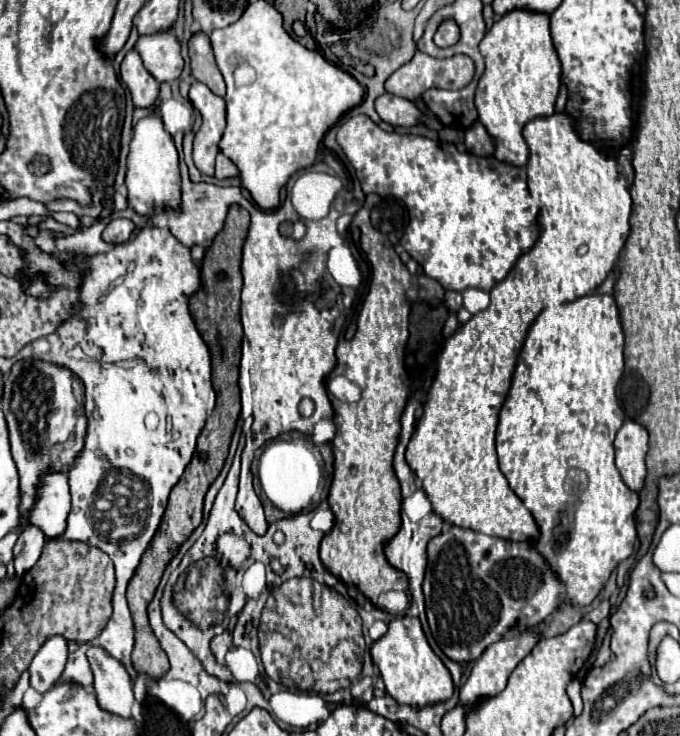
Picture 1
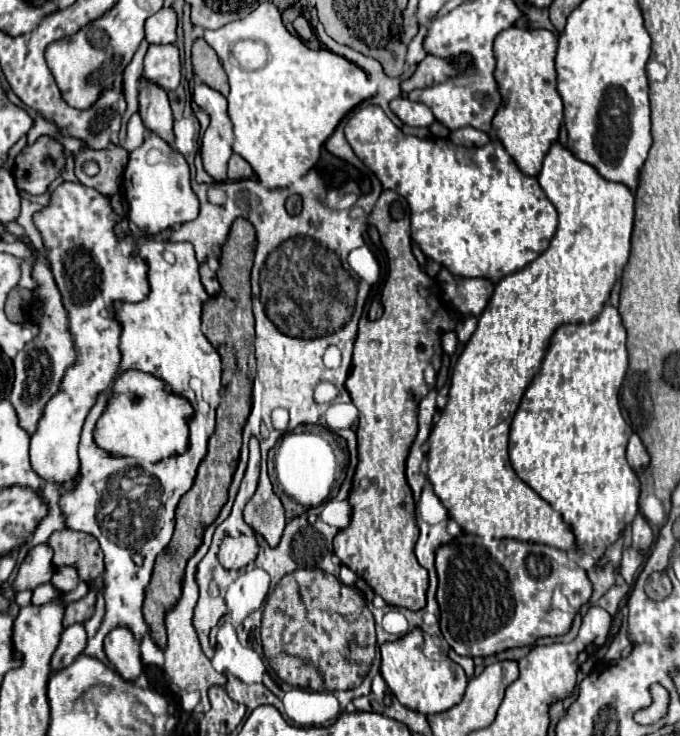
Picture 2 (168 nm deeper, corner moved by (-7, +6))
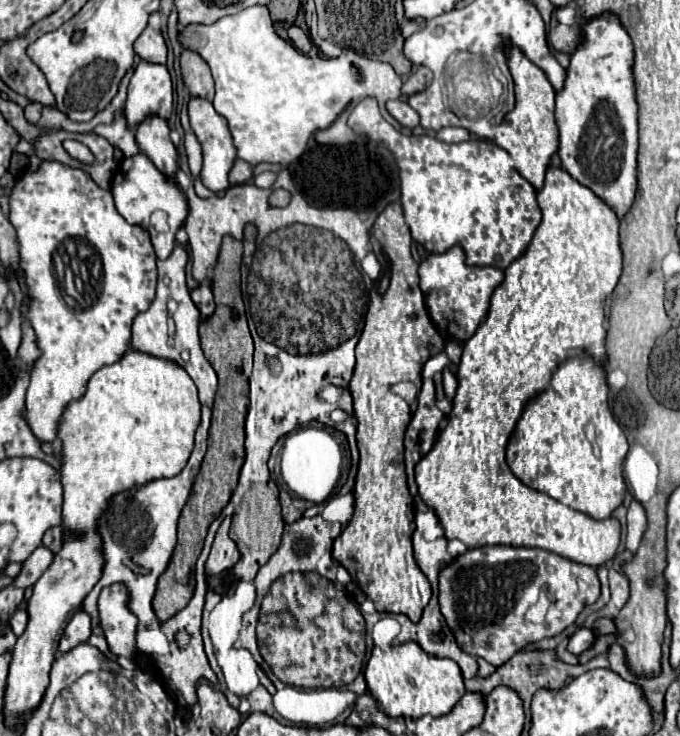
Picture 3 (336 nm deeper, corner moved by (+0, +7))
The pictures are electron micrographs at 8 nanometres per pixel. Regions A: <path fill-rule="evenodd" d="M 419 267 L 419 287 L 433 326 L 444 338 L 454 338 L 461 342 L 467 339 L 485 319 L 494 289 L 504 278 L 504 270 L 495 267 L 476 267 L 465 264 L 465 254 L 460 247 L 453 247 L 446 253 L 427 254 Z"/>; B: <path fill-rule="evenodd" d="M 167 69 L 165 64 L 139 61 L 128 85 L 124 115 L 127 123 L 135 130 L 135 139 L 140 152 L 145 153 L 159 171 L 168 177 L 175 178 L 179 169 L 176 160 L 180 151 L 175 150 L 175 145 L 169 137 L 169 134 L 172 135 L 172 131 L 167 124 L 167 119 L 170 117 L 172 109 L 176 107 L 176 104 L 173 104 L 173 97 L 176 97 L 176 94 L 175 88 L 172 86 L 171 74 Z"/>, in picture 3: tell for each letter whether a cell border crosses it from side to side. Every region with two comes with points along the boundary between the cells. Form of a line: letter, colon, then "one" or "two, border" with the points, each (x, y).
A: one
B: two, border (166, 120), (158, 114), (151, 113), (134, 128)

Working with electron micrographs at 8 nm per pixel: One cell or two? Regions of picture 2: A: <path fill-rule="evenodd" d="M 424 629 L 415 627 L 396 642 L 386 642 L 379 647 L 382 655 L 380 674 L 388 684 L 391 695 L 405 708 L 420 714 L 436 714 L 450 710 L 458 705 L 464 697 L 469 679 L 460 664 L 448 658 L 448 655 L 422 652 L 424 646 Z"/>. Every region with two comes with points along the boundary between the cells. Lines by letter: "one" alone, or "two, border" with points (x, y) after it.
A: one

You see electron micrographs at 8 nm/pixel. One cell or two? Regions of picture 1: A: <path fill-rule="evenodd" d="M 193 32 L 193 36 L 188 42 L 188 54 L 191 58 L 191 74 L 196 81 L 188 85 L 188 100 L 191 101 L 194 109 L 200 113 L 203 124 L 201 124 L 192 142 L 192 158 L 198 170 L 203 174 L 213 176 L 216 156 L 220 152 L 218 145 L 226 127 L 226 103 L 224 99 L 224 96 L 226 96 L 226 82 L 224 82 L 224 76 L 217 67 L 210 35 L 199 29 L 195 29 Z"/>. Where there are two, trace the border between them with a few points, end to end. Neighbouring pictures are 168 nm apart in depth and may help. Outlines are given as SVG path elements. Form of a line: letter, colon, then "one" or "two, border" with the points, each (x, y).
A: two, border (196, 81), (202, 81), (211, 90), (223, 97)

